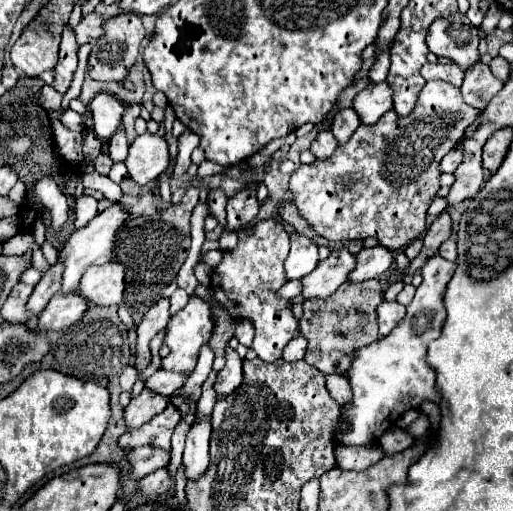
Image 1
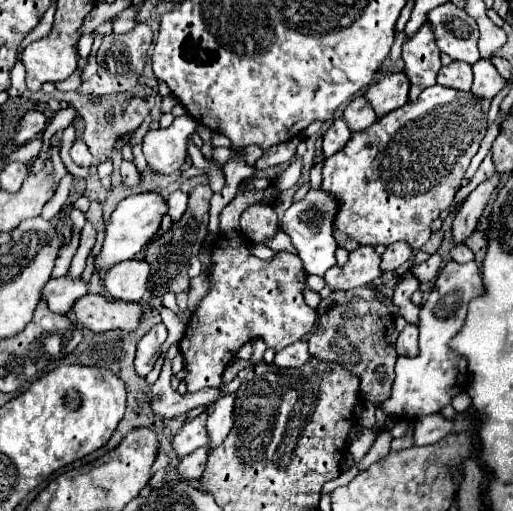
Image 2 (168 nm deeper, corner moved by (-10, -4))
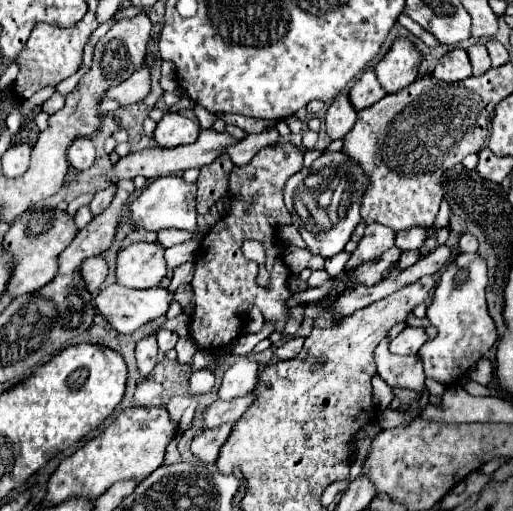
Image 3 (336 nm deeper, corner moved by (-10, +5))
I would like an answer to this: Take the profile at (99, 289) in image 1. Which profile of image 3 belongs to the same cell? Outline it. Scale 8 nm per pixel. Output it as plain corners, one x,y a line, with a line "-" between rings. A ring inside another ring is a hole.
136,242
120,250
116,260
118,284
126,288
154,288
166,276
164,248
158,242

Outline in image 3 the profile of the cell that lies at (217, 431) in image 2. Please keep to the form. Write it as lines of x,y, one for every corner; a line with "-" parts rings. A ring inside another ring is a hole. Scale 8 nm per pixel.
240,358
236,364
232,364
222,380
220,386
220,400
230,400
238,398
242,394
248,394
258,378
258,362
250,358

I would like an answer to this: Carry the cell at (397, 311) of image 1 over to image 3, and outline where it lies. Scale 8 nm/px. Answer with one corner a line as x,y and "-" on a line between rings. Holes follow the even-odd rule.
406,326
392,342
390,352
400,356
416,356
420,346
426,342
426,330
420,326

